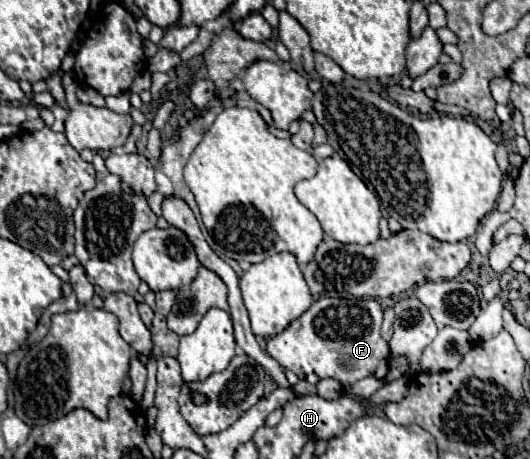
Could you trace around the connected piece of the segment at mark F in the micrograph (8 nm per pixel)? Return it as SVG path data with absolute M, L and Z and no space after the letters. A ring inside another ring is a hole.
M321 296L289 328L269 338L267 352L299 378L307 374L309 366L319 378L335 378L343 386L351 386L367 376L383 380L389 372L389 346L379 334L381 322L383 308L375 298Z

